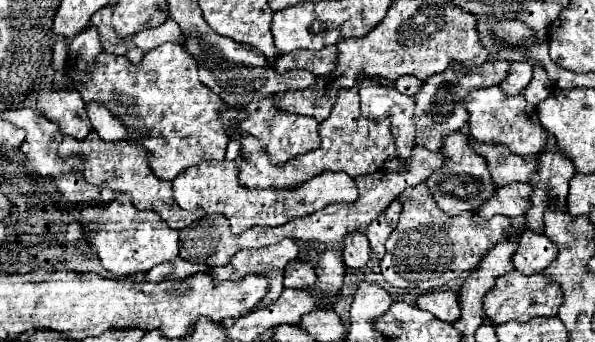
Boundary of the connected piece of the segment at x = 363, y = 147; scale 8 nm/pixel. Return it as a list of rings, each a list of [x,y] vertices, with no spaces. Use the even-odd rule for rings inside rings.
[[[362,77],[356,81],[354,87],[350,89],[340,89],[336,95],[336,103],[328,115],[328,119],[324,119],[320,123],[320,137],[322,143],[316,151],[298,155],[282,165],[274,165],[272,157],[268,155],[268,151],[264,151],[264,145],[260,139],[252,137],[248,133],[242,133],[239,122],[245,119],[246,113],[238,111],[238,109],[224,105],[220,109],[220,115],[224,119],[226,131],[232,137],[234,133],[242,135],[242,151],[236,159],[238,167],[240,167],[240,183],[244,183],[246,187],[298,187],[300,183],[312,179],[314,175],[322,173],[322,171],[344,171],[350,177],[358,177],[358,175],[368,175],[372,171],[382,169],[384,159],[390,159],[396,149],[392,143],[392,133],[390,133],[390,123],[388,119],[376,121],[376,119],[368,119],[360,113],[360,105],[358,105],[358,83],[362,81]]]

